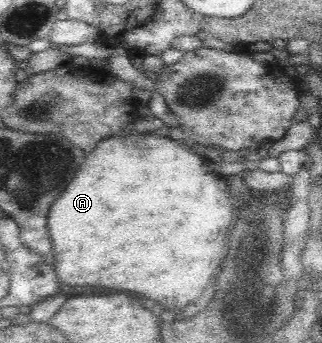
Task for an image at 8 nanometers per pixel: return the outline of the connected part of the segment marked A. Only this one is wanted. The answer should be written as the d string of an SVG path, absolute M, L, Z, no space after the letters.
M131 134L125 138L105 138L97 144L97 148L85 158L85 162L79 166L75 178L69 182L69 186L57 196L53 201L50 211L47 215L48 233L51 237L51 257L54 260L54 271L60 278L63 288L72 288L75 285L83 286L101 286L101 288L117 288L125 292L137 292L147 298L153 298L163 306L165 310L184 310L187 304L195 302L201 297L203 290L208 288L209 280L216 276L221 258L223 258L223 248L227 244L229 228L233 226L233 208L231 208L231 199L229 198L229 189L225 184L225 176L211 174L205 166L205 158L201 154L195 154L196 150L185 148L185 144L155 136L155 134Z

